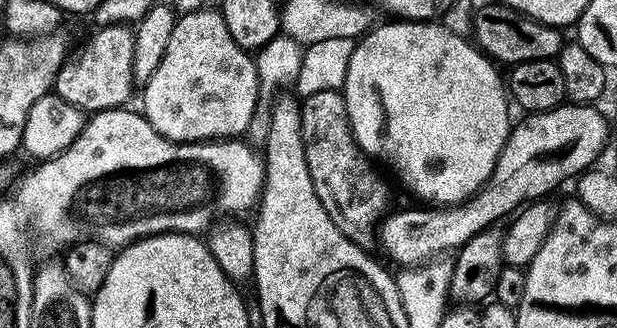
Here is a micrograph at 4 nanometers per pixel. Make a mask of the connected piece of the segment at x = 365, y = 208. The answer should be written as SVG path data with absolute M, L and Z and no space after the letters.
M335 90L304 97L300 105L300 116L306 165L314 185L322 189L330 203L332 198L331 206L338 212L340 232L359 247L371 248L372 239L374 243L378 235L378 224L389 210L388 187L368 168L369 160L357 153L356 139L348 125L348 112L344 110L343 94Z

